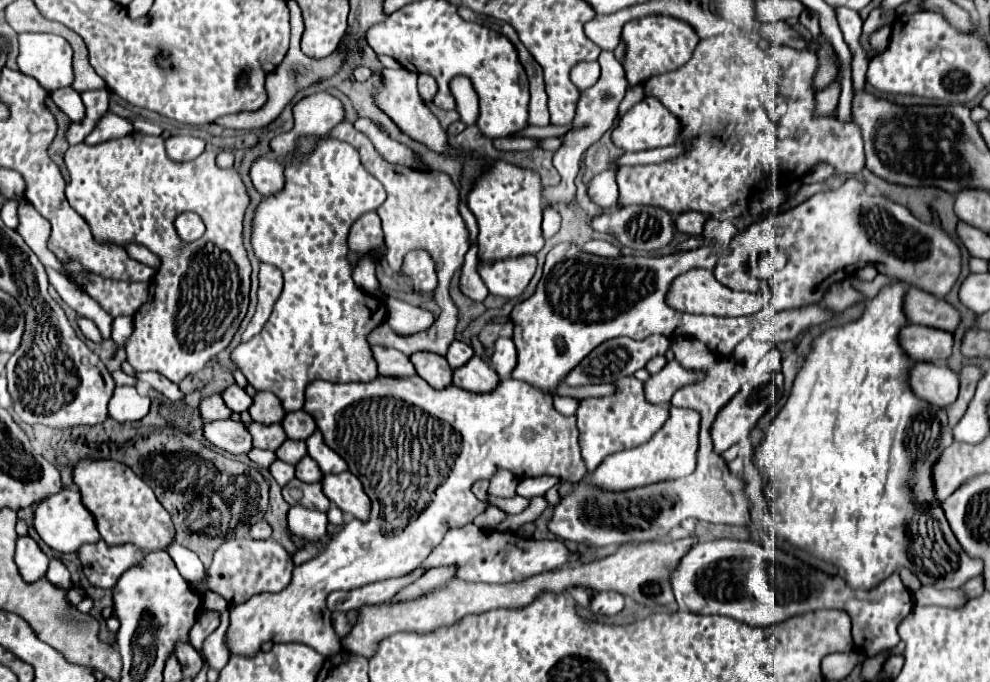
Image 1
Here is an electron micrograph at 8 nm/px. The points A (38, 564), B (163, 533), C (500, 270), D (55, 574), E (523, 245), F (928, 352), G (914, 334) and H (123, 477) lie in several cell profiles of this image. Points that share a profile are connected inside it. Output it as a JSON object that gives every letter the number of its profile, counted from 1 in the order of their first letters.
{"A":1,"B":2,"C":3,"D":4,"E":5,"F":6,"G":6,"H":2}

